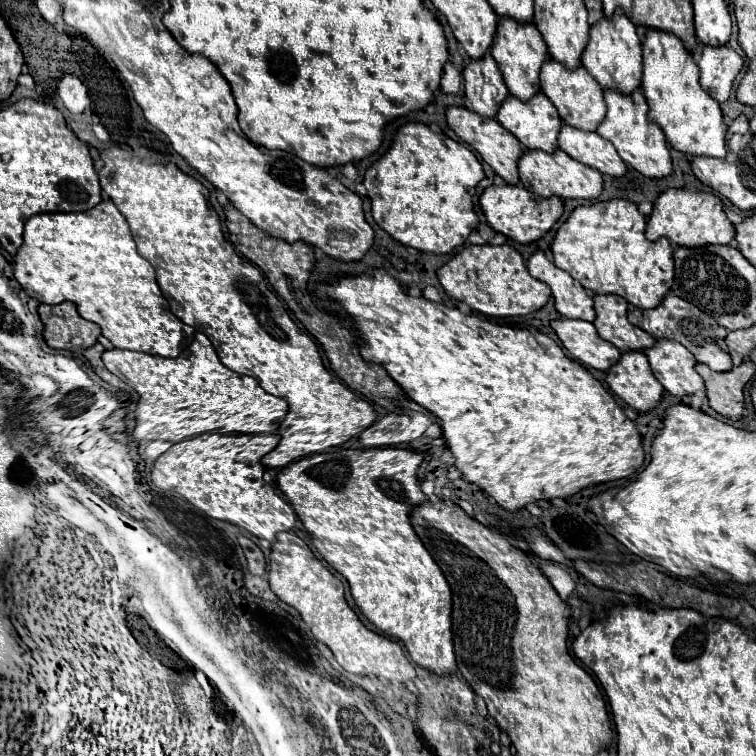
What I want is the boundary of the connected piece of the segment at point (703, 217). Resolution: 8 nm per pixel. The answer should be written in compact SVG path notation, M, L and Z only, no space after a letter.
M670 188L654 204L646 224L646 238L668 238L678 246L704 246L704 244L734 244L734 224L726 218L722 200L710 192L690 192L684 188Z

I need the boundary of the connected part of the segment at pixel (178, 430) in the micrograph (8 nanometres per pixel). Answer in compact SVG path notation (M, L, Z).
M198 332L198 340L192 340L190 348L178 358L162 358L114 348L104 352L102 360L112 374L140 394L134 428L134 438L138 440L180 442L204 432L270 434L288 412L286 400L264 392L254 378L228 370L220 362L208 336L202 332Z

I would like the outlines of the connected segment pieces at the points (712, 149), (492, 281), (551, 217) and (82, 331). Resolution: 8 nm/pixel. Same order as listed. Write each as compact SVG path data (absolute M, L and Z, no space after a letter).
M646 28L642 40L642 90L650 106L650 118L660 124L668 144L684 154L704 154L714 158L726 156L726 124L722 122L722 110L712 96L708 96L698 84L698 68L692 54L686 50L678 36Z
M466 244L436 274L446 294L486 316L526 316L542 308L550 298L548 284L528 272L520 252L510 244Z
M520 184L488 186L480 196L480 206L486 216L486 222L496 232L502 232L504 236L520 244L528 244L542 238L552 228L552 224L562 216L562 200L558 196L550 196L550 198L532 196L532 192L528 192Z
M62 302L56 306L40 304L38 314L44 322L46 344L54 350L86 349L94 346L100 336L98 324L84 320L72 302Z

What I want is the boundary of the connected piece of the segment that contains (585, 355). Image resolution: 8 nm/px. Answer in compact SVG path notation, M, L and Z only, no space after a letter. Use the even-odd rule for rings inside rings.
M560 316L552 320L552 328L568 354L584 366L606 372L620 358L620 352L598 336L592 322Z

